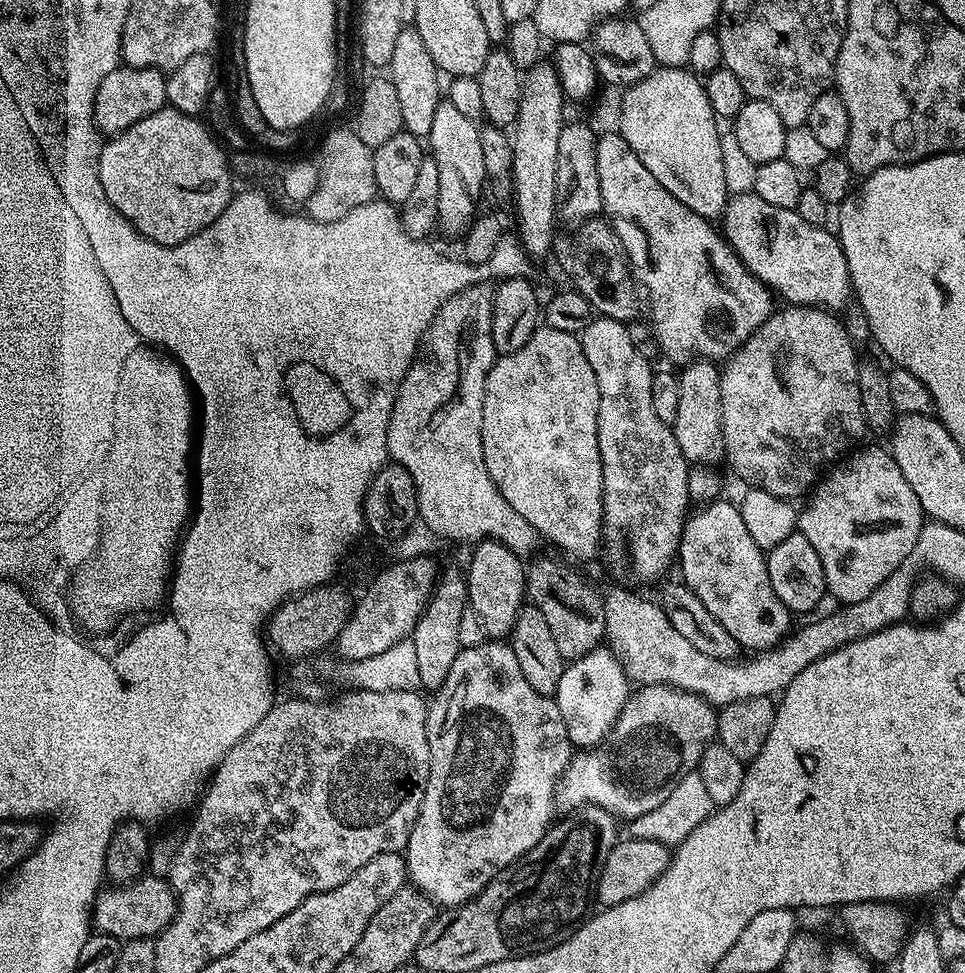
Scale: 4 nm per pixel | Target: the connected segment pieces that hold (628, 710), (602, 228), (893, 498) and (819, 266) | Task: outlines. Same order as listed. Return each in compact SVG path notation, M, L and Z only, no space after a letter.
M646 684L637 687L629 695L620 717L616 719L616 727L608 733L603 744L580 750L569 759L568 768L560 777L558 800L568 810L581 805L600 807L617 818L630 822L634 817L646 814L646 810L654 810L666 795L666 789L677 779L680 768L680 752L676 748L684 748L687 744L704 746L713 739L716 731L717 713L713 705L700 696L689 692L679 692L665 684Z
M593 218L577 227L573 236L557 235L552 241L551 255L564 271L571 287L590 302L593 313L606 320L632 322L636 316L636 296L632 293L634 281L626 267L620 242L612 231L611 224L604 218Z
M883 447L859 448L849 451L831 469L833 472L828 477L825 475L811 489L807 497L808 505L798 512L798 532L810 542L821 563L827 595L841 605L860 602L870 595L903 562L926 520L914 492L903 480L891 455Z
M753 191L734 193L724 203L722 236L727 240L737 258L743 262L752 275L759 277L768 291L784 299L788 306L802 308L817 307L823 310L836 310L850 300L850 281L846 254L840 249L840 241L827 232L827 227L806 222L791 208L775 208L770 202L762 202Z

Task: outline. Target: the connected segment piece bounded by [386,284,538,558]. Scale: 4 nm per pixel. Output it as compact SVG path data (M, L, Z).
M488 284L467 285L462 288L461 292L459 290L453 291L451 298L441 306L438 314L430 322L430 326L424 331L424 339L420 342L420 348L416 352L416 357L412 359L412 365L408 368L408 373L402 378L400 389L390 414L390 422L386 425L386 452L395 463L403 466L410 474L410 478L416 487L416 511L419 519L421 521L424 519L425 526L434 535L441 536L444 540L472 540L471 542L498 540L501 544L506 545L510 551L515 552L517 556L524 558L527 557L527 552L535 550L538 533L534 530L534 526L530 526L530 522L526 522L526 518L522 518L522 514L518 514L518 510L514 510L514 506L510 506L510 502L506 502L506 498L502 498L502 494L498 490L498 486L494 486L494 482L486 470L486 462L482 458L482 434L480 433L480 427L482 426L484 387L486 386L488 371L498 359L498 353L492 341L493 289Z

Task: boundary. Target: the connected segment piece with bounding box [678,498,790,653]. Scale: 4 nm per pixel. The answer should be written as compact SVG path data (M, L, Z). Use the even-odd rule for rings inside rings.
M717 498L705 503L696 513L685 519L684 527L680 529L680 546L678 549L678 568L683 583L710 610L710 614L722 624L735 638L741 649L752 648L753 653L760 653L765 649L775 648L779 642L789 635L788 618L790 611L775 596L774 590L765 575L765 553L753 542L740 521L740 509L723 498Z

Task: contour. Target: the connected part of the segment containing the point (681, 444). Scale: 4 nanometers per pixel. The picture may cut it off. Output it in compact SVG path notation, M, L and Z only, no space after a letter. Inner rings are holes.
M696 358L679 369L677 410L670 425L672 434L678 444L680 455L689 462L704 462L712 451L717 451L720 437L720 371L715 363L704 358Z

